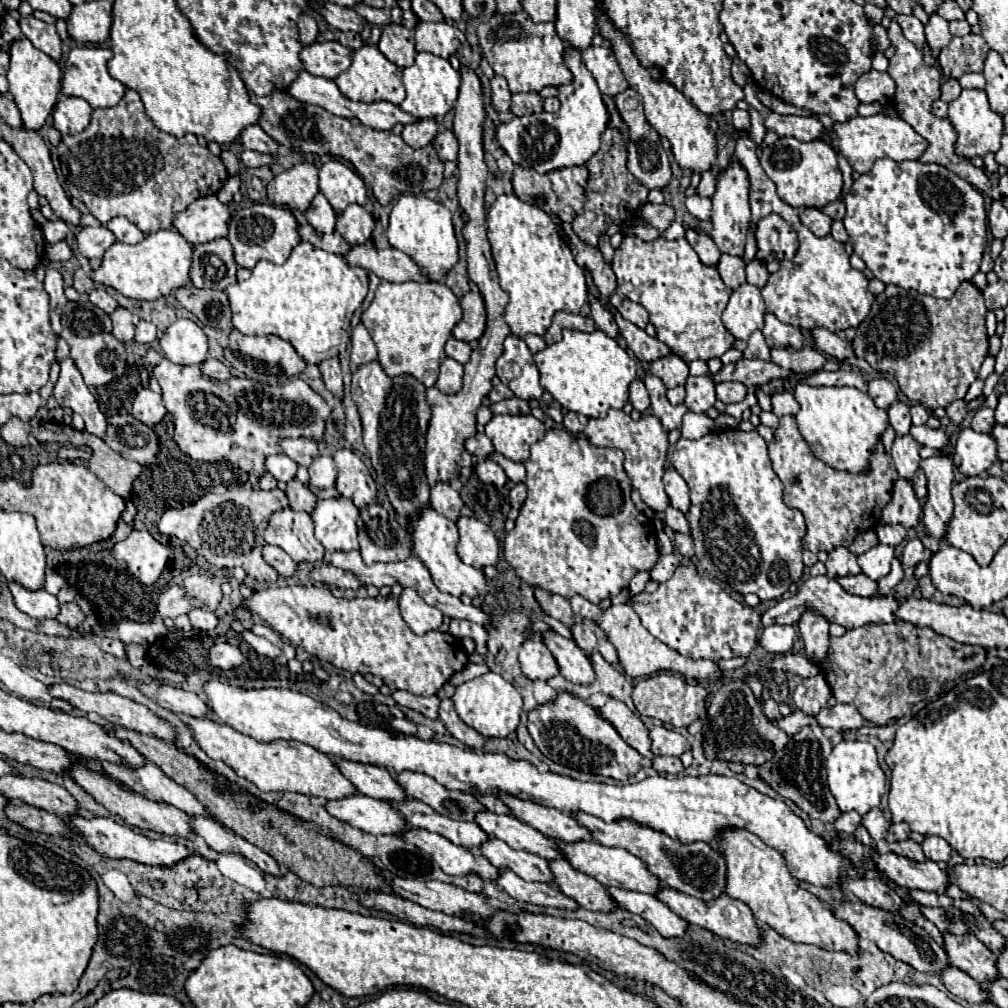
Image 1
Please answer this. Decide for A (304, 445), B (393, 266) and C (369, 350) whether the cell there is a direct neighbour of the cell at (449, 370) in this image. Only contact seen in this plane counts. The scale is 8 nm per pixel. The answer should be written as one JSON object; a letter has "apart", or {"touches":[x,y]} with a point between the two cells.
{"A":"apart","B":"apart","C":"apart"}

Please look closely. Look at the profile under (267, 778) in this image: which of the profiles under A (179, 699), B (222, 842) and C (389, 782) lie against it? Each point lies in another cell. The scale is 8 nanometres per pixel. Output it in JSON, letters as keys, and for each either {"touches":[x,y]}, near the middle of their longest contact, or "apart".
{"A":{"touches":[199,718]},"B":"apart","C":{"touches":[345,775]}}

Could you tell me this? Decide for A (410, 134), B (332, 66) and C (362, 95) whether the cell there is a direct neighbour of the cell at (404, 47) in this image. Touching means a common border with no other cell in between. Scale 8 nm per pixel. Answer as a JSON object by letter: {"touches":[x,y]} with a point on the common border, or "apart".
{"A":"apart","B":"apart","C":{"touches":[388,59]}}

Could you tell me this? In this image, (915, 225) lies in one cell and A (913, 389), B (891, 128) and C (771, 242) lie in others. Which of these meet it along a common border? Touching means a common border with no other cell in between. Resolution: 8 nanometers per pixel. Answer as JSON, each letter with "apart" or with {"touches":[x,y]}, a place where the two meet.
{"A":{"touches":[928,294]},"B":{"touches":[890,159]},"C":"apart"}

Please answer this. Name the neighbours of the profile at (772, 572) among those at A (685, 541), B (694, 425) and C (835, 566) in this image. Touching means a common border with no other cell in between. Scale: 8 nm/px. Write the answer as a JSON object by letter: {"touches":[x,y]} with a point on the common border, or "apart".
{"A":{"touches":[693,543]},"B":{"touches":[699,437]},"C":"apart"}

